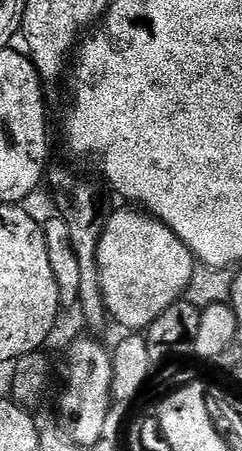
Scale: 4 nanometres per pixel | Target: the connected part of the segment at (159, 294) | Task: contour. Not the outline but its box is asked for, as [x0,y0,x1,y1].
[98,207,194,331]

